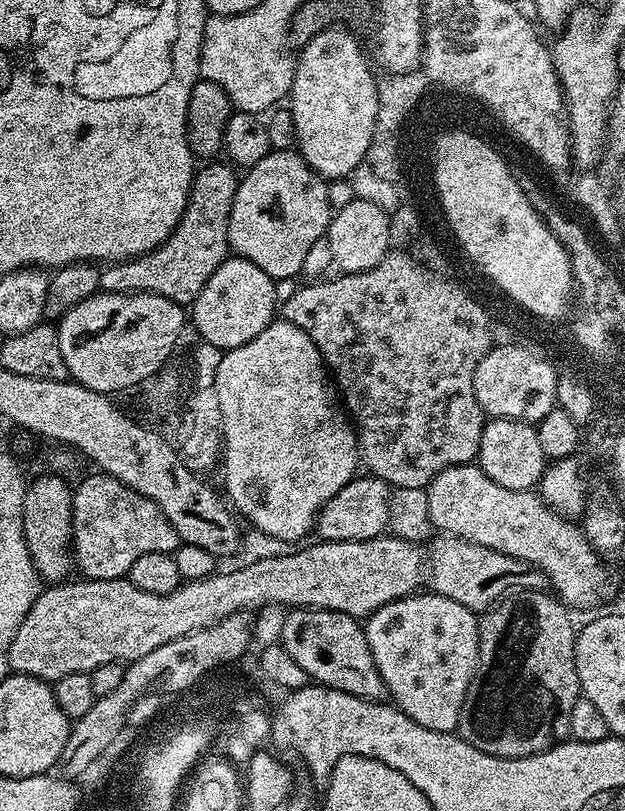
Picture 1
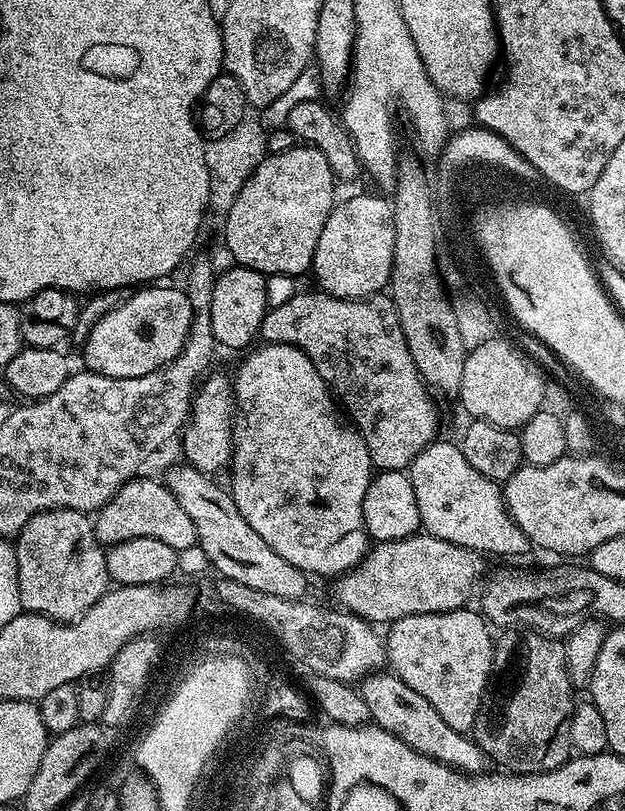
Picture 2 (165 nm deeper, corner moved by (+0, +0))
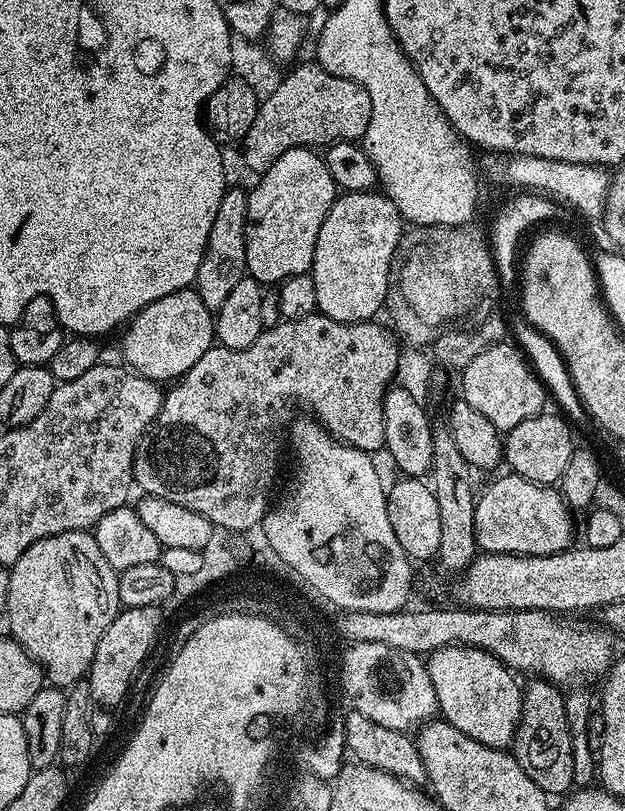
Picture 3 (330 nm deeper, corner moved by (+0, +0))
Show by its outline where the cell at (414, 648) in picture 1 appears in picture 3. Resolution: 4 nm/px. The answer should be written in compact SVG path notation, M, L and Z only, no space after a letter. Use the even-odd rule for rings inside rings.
M447 644L431 653L426 663L430 682L434 682L439 715L462 730L462 734L474 738L474 742L507 749L516 737L524 701L524 693L521 685L516 685L517 677L512 669L486 650L469 648L466 644Z

